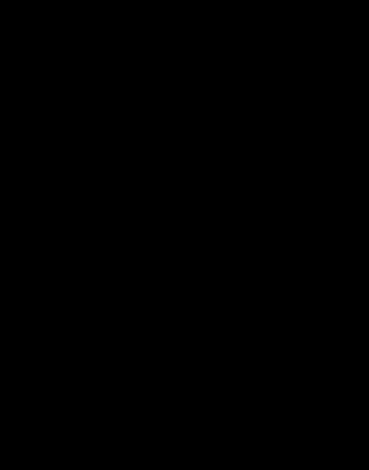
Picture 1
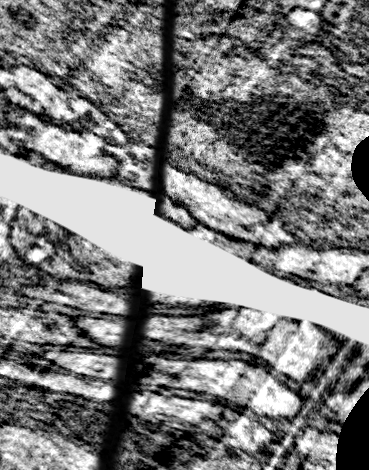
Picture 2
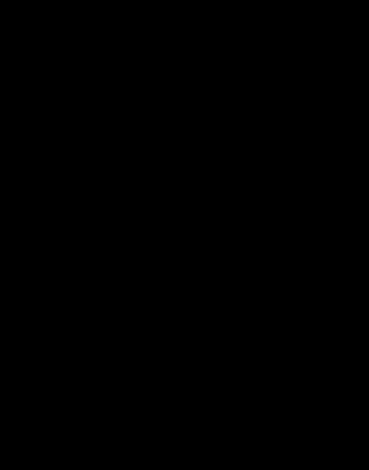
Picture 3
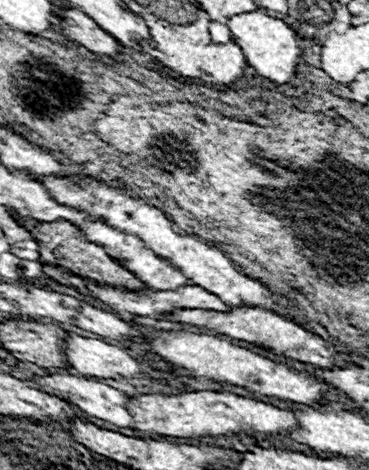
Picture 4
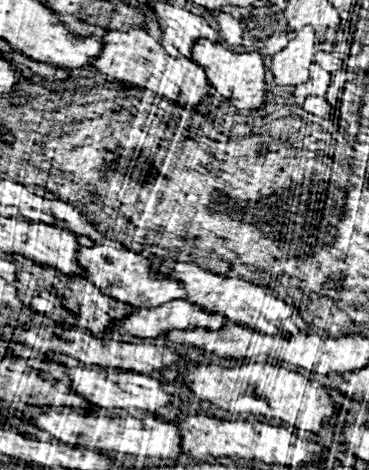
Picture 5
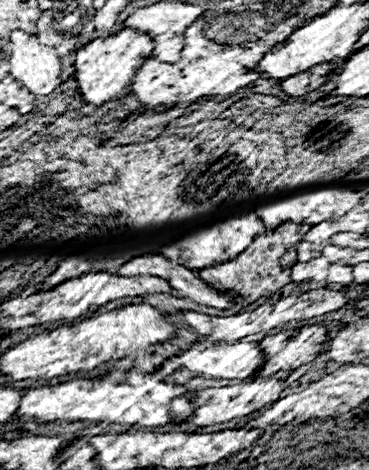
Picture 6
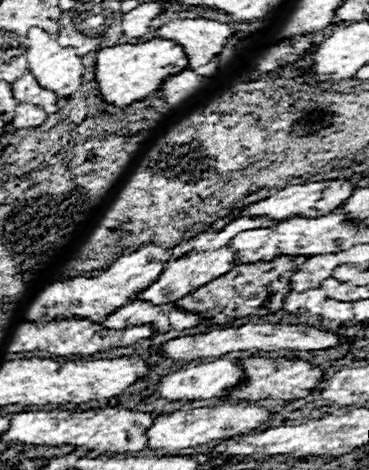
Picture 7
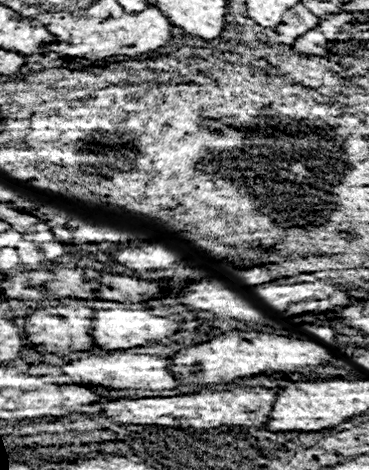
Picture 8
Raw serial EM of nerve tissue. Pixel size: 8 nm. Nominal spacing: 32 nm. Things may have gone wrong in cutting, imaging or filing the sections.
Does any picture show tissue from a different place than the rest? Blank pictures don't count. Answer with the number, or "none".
none

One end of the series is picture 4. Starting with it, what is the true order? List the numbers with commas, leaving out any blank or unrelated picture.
4, 8, 6, 7, 5, 2

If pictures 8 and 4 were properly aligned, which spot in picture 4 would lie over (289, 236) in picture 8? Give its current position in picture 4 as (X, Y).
(321, 284)

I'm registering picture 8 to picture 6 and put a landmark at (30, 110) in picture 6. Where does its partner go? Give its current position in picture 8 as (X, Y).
(281, 41)

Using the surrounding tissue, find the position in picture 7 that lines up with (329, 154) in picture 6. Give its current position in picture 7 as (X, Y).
(325, 141)

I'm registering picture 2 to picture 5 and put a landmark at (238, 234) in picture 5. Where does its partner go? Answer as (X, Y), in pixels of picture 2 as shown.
(196, 132)

